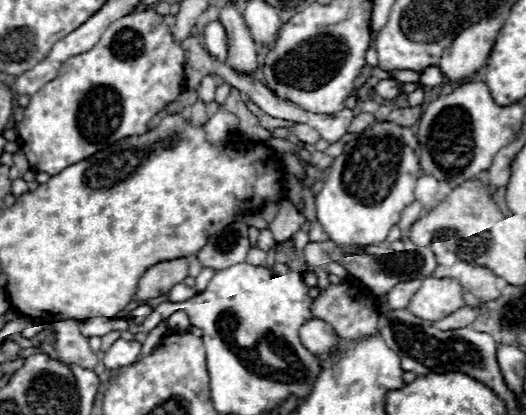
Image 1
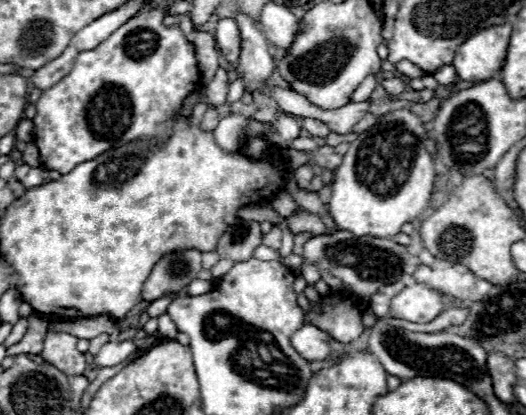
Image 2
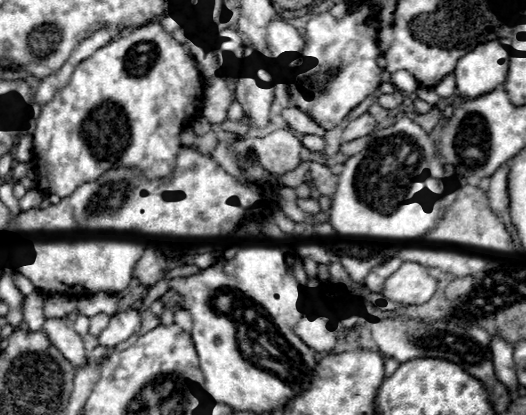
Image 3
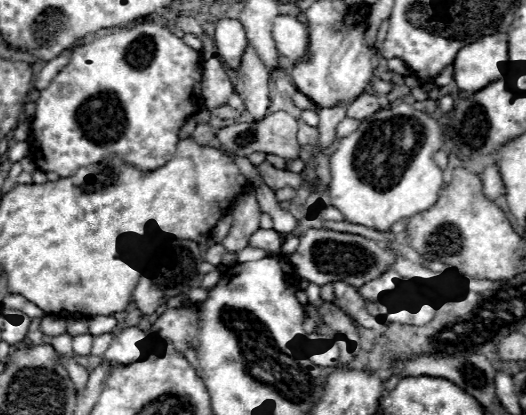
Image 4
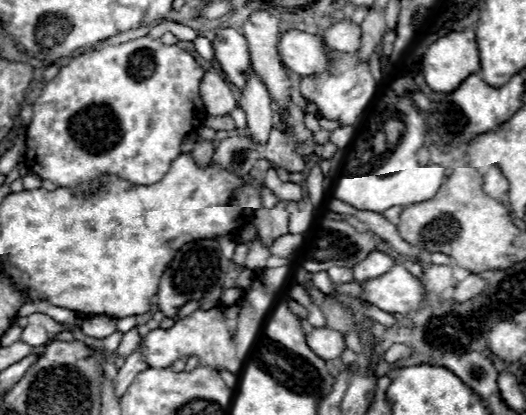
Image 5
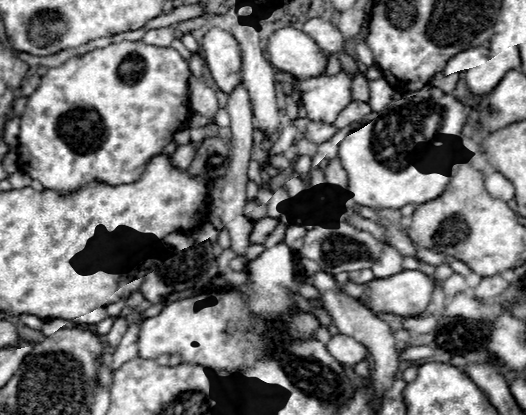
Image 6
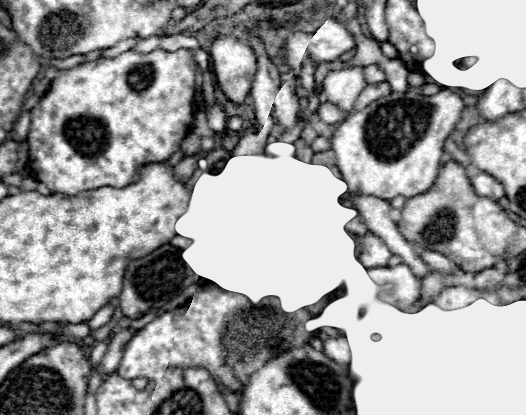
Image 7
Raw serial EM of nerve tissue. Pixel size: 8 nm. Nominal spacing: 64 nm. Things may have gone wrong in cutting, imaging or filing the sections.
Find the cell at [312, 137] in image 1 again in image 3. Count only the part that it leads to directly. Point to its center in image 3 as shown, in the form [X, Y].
[316, 144]

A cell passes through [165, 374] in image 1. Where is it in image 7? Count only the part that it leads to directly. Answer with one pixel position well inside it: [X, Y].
[161, 409]

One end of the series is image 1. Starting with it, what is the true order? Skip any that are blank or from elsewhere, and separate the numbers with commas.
1, 2, 3, 4, 5, 6, 7

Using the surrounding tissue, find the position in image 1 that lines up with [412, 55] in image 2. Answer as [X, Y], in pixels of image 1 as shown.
[399, 59]

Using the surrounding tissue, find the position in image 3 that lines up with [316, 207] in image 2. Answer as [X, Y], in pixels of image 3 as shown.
[317, 227]

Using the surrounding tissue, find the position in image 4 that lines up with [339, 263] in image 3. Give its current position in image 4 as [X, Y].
[340, 280]

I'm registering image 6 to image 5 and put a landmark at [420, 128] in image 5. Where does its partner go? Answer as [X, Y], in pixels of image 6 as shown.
[457, 123]

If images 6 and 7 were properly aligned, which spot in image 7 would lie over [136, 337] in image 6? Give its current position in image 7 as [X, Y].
[117, 355]

